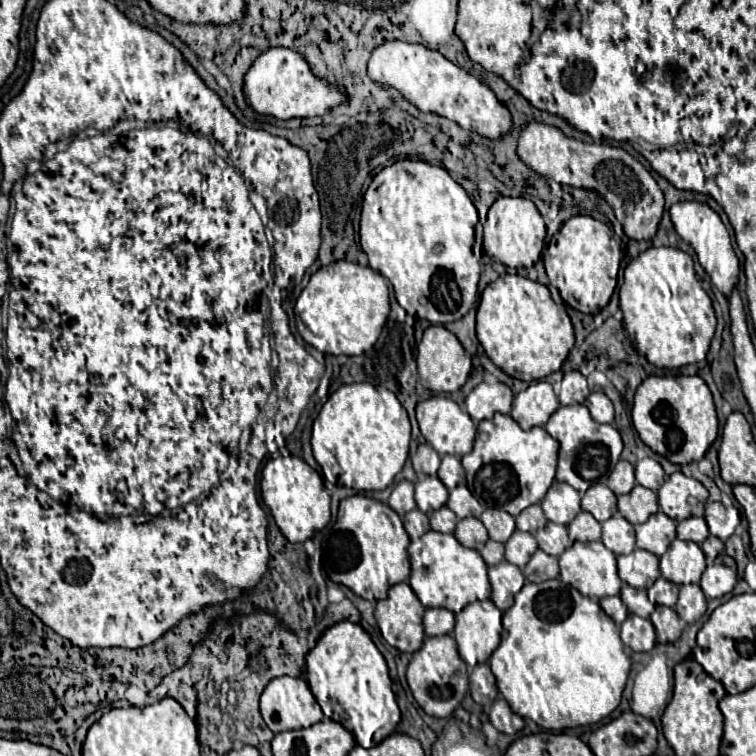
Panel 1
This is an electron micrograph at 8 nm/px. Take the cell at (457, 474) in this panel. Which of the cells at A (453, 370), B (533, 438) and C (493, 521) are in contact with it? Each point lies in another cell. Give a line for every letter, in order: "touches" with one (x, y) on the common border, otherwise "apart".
A: apart
B: touches (463, 469)
C: apart

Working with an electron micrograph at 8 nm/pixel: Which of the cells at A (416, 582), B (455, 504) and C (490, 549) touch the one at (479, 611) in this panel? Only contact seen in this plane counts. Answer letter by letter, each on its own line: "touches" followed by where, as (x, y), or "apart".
A: touches (471, 602)
B: apart
C: apart

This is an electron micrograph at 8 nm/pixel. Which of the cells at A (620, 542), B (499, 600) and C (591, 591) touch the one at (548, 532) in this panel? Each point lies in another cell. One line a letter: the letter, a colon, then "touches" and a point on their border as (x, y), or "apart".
A: apart
B: apart
C: touches (565, 549)

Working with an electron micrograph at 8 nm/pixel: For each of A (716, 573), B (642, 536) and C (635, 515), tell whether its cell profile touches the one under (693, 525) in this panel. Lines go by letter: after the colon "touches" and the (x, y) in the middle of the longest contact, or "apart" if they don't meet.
A: apart
B: touches (676, 529)
C: apart

